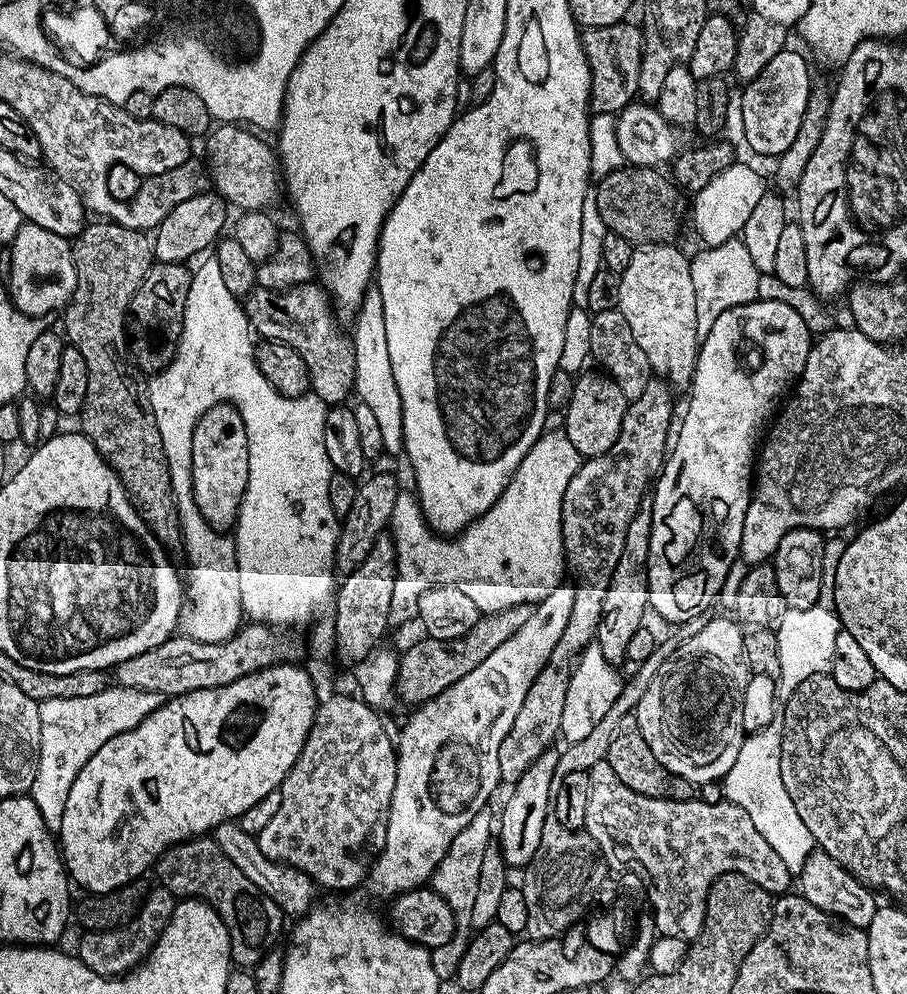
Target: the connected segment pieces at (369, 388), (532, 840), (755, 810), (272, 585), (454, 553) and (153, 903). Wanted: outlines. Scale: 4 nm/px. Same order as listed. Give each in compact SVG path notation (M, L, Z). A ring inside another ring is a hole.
M369 287L360 309L356 312L354 323L356 325L350 328L350 339L356 367L355 395L360 395L359 399L367 402L370 410L374 410L378 426L382 426L385 449L392 451L393 448L397 454L403 453L402 398L398 394L398 382L394 382L394 366L390 366L390 346L386 346L386 310L379 288Z
M556 750L543 752L538 762L534 762L534 766L530 766L530 770L526 770L526 774L511 785L509 792L512 793L504 804L504 813L498 816L498 843L509 869L523 869L537 853L538 842L542 839L543 819L546 818L547 807L553 802L550 786L554 784L554 770L559 757L560 752Z
M772 730L762 732L760 736L745 735L742 750L738 750L738 758L722 781L722 796L727 803L736 804L744 808L746 814L750 814L750 822L754 822L762 838L775 847L774 854L786 862L786 870L796 874L808 857L810 837L806 826L800 823L798 810L792 808L790 794L784 792L782 778L777 775L776 742Z
M208 258L208 261L200 269L197 267L192 274L190 294L186 298L186 306L184 307L182 334L178 342L176 359L166 365L159 374L153 375L149 379L152 381L146 384L148 401L152 407L152 413L156 421L160 424L158 434L162 434L162 450L168 455L166 466L170 472L172 497L176 503L176 513L178 514L178 522L180 523L180 539L182 541L182 549L184 548L185 554L188 555L188 576L186 572L187 599L183 601L180 609L180 623L178 628L183 635L194 638L198 642L210 642L213 644L214 642L228 640L235 632L240 631L242 621L245 619L245 617L243 618L244 612L248 615L247 619L249 621L258 624L267 624L269 626L306 624L311 620L312 616L326 615L325 617L327 617L333 611L334 601L336 599L338 576L334 569L336 567L336 540L340 537L341 521L336 517L334 510L330 506L330 478L334 469L330 458L326 454L326 442L324 441L324 414L326 406L322 402L322 398L311 394L283 396L278 390L274 390L274 386L270 386L270 382L266 382L266 378L258 370L258 366L256 365L256 350L253 346L254 336L250 331L247 316L242 314L241 301L237 297L232 296L230 290L226 290L226 286L222 286L222 274L218 271L218 262L215 258ZM216 403L233 404L236 407L238 414L242 414L242 422L246 426L246 438L248 439L250 474L248 475L246 490L240 503L240 509L236 515L234 525L236 544L232 540L227 540L224 537L227 535L223 531L213 528L211 524L206 522L206 518L202 518L202 514L196 505L194 490L192 489L192 432L196 429L196 424L202 418L202 414L206 414L206 410L213 408Z
M543 432L534 442L534 446L522 458L518 470L510 478L506 490L494 502L486 514L482 514L463 532L449 538L432 531L424 521L420 509L420 499L415 491L401 490L394 502L390 535L396 547L396 577L394 578L394 595L390 598L390 621L393 625L404 624L417 615L420 595L442 584L452 584L462 594L470 594L470 602L481 614L501 612L519 604L535 605L546 599L565 579L566 561L564 543L562 542L562 498L570 478L580 468L582 457L574 450L574 442L560 432Z
M159 886L153 888L153 892L151 889L145 895L139 912L127 924L110 932L84 932L81 935L78 955L82 963L90 966L90 970L100 976L122 976L131 972L137 964L144 963L148 953L156 945L161 930L170 922L178 903L177 897L173 896L170 890Z

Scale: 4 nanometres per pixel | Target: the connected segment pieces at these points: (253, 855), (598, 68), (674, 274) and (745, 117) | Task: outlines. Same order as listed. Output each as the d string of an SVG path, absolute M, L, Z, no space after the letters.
M239 823L219 824L214 839L222 854L226 854L226 858L230 858L230 862L234 862L234 866L238 866L238 870L242 870L242 874L246 874L246 878L250 878L250 882L254 882L254 886L262 890L262 894L269 896L281 908L285 917L299 918L314 907L312 895L318 892L318 888L313 880L305 872L299 872L289 864L279 864L266 858L266 854L262 854L258 846L256 837L246 834L246 830L242 830Z
M629 22L614 26L585 28L580 34L586 62L590 66L590 98L588 107L593 113L619 114L628 104L637 99L640 87L638 74L642 74L642 50L644 34L639 27Z
M669 242L633 247L630 266L626 266L626 270L619 273L618 311L622 314L622 318L626 318L630 330L634 330L634 338L638 341L638 346L642 346L642 351L646 353L653 373L671 385L673 389L679 390L679 388L687 389L692 383L702 341L698 338L693 279L690 278L690 260L687 255L684 257L675 248L676 246L675 243Z
M785 50L774 54L766 70L758 78L747 81L745 90L738 96L740 124L744 127L744 140L760 156L779 158L790 142L798 138L798 126L802 126L802 114L806 114L806 102L814 77L808 73L808 64L800 52Z

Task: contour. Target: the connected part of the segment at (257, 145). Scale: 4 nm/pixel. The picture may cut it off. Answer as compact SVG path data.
M222 122L215 125L205 137L204 164L207 173L212 176L212 180L216 186L215 191L220 195L231 207L235 206L239 211L265 211L270 208L279 196L282 196L282 169L279 165L279 157L275 149L258 138L257 133L243 125L234 122Z

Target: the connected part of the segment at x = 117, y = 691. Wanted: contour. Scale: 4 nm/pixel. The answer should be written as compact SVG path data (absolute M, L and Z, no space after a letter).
M109 686L98 694L90 694L90 698L50 698L39 701L39 706L42 742L38 774L30 795L38 806L38 814L42 814L42 822L46 822L49 830L56 834L62 826L70 786L74 786L74 778L78 778L82 766L86 766L86 762L90 762L90 758L94 758L94 754L98 754L110 738L138 726L138 722L152 711L154 704L147 692Z

